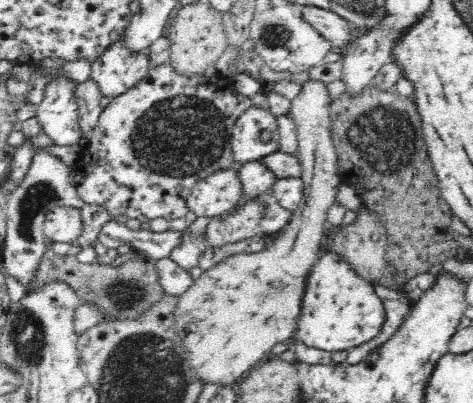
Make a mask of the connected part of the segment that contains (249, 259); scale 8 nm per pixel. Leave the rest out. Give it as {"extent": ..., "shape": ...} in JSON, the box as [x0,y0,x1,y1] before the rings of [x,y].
{"extent":[175,80,340,386],"shape":[[[313,80],[307,82],[305,86],[302,86],[301,93],[292,99],[291,104],[291,115],[293,120],[296,122],[296,131],[297,131],[297,148],[298,154],[297,157],[300,160],[301,165],[301,178],[304,182],[304,199],[301,200],[301,204],[299,204],[299,208],[292,212],[291,218],[289,218],[289,222],[287,222],[285,229],[279,233],[279,237],[274,240],[271,246],[265,247],[263,250],[259,250],[259,252],[247,252],[247,253],[239,253],[233,254],[229,256],[229,258],[223,258],[221,262],[217,262],[211,266],[211,268],[207,268],[207,270],[203,270],[202,274],[193,280],[193,284],[183,292],[178,297],[178,303],[176,304],[175,311],[175,324],[176,324],[176,333],[179,334],[179,338],[183,340],[183,344],[185,344],[185,348],[187,348],[187,358],[189,358],[189,362],[191,362],[191,368],[193,368],[193,374],[197,378],[201,378],[204,380],[205,384],[217,384],[221,386],[235,386],[241,379],[245,377],[245,375],[254,367],[257,367],[257,364],[271,352],[271,348],[275,346],[275,344],[279,344],[279,342],[285,342],[285,340],[289,340],[291,336],[293,336],[293,332],[295,332],[295,328],[297,328],[297,316],[299,316],[299,310],[301,310],[301,300],[303,300],[303,294],[305,294],[305,282],[307,282],[307,278],[309,278],[309,272],[311,272],[311,268],[313,268],[313,264],[317,262],[317,258],[322,255],[323,246],[324,246],[324,228],[327,222],[327,214],[328,210],[331,208],[335,201],[335,197],[338,193],[338,188],[340,185],[340,176],[337,172],[337,153],[335,153],[335,147],[333,147],[333,139],[331,139],[331,117],[329,114],[329,104],[333,100],[329,99],[327,85],[320,82],[313,82]]]}

